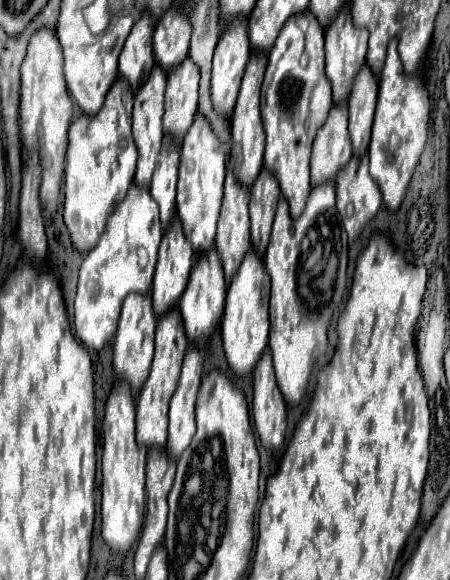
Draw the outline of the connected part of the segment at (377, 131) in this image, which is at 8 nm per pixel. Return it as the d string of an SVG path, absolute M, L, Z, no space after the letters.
M393 38L389 42L385 68L379 78L379 98L377 98L375 124L373 124L373 136L369 148L371 176L379 184L383 192L383 202L389 210L397 210L405 198L409 180L427 142L427 128L429 128L427 88L419 76L405 76L397 54L397 38Z

